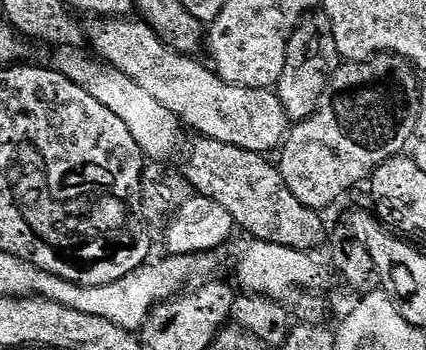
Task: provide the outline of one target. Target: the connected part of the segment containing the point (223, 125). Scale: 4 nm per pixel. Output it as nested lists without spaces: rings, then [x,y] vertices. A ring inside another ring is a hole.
[[[129,16],[94,17],[90,29],[88,25],[88,41],[94,44],[93,52],[109,68],[128,75],[132,83],[144,87],[144,91],[148,91],[148,95],[152,95],[156,103],[168,107],[168,111],[172,111],[172,115],[176,115],[187,130],[195,129],[193,132],[199,137],[216,139],[220,143],[232,143],[232,147],[240,147],[263,155],[273,154],[273,149],[274,152],[281,150],[282,142],[286,140],[288,132],[288,120],[278,94],[273,88],[253,89],[228,83],[220,79],[209,64],[201,65],[197,61],[199,59],[197,56],[178,53],[144,20],[130,20]]]

